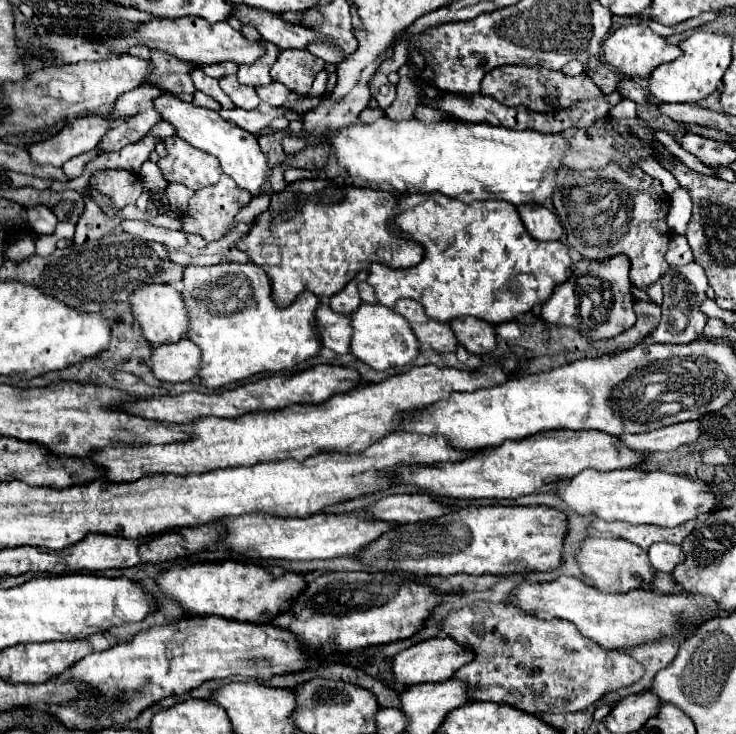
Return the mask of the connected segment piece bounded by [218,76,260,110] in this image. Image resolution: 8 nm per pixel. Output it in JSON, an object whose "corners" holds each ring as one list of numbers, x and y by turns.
{"corners":[[224,76,218,80,220,82,220,88,232,98,232,102,238,106,238,108,244,108,244,110,252,110,260,104,260,98,256,96,254,88,252,86,244,86,236,80,236,76]]}

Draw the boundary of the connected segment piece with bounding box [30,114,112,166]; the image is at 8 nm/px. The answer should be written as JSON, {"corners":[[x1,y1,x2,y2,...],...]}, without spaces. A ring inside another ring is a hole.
{"corners":[[84,116,66,122,66,126,52,138,30,146,30,158,36,164,64,166,70,158,90,152,96,148,100,138,110,130,110,120,106,116]]}

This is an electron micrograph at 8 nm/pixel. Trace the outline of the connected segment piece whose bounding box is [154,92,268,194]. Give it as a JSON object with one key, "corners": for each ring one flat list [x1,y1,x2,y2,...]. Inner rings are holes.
{"corners":[[170,92,160,94,154,100,154,108,156,108,156,112,160,112,162,120,166,120,166,122,170,122,174,126,176,136,186,140,190,146,216,156,222,170,224,170,224,174,228,174,240,188,248,190,250,194,258,194,258,190,266,184,268,158,260,150,258,140,252,134,248,134,246,130,238,128,236,124,224,120,218,112,212,112,212,110,198,108,194,104,182,102]]}

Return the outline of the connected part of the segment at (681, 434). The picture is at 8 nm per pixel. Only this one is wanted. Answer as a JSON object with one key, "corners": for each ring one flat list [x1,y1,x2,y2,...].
{"corners":[[688,420,654,432,646,432,646,434,624,434,620,436,620,440,632,450,664,452,664,450,676,450,678,446,684,446,688,442,694,442,698,440,698,436,700,436,700,422]]}

